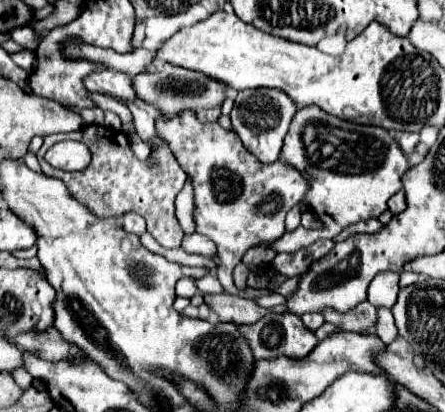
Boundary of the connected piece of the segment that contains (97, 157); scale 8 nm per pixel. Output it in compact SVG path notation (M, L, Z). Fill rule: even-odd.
M85 126L77 132L67 134L53 134L47 136L41 150L37 152L37 160L47 176L53 176L61 182L65 182L69 194L79 200L81 204L87 204L89 210L99 218L121 218L127 212L137 212L145 218L147 230L153 234L153 238L165 246L165 248L181 248L183 242L183 230L179 226L179 220L175 216L175 196L185 186L185 172L179 168L175 156L167 150L157 150L149 156L149 162L141 162L135 158L135 154L129 148L129 140L123 132L115 132L105 126ZM51 140L79 140L85 146L89 146L91 152L91 164L81 172L63 172L45 162L45 152L53 146Z

